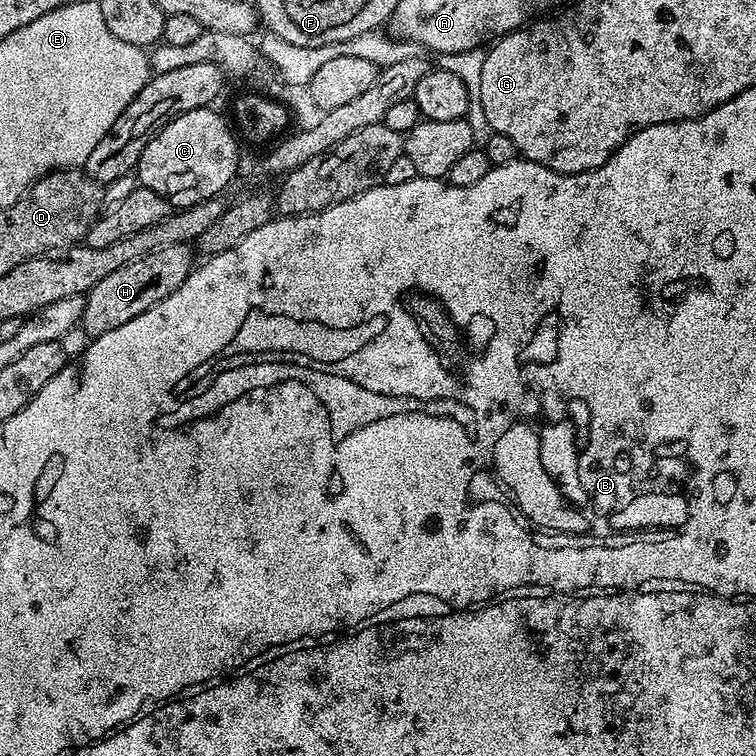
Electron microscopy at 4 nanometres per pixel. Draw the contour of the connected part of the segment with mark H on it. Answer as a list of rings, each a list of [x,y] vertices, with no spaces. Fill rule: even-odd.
[[[175,244],[150,254],[142,254],[142,258],[134,258],[134,262],[126,262],[126,266],[106,274],[106,278],[102,278],[102,282],[98,282],[98,286],[91,288],[83,297],[84,309],[79,327],[84,328],[88,338],[95,338],[110,330],[118,330],[118,326],[126,326],[130,318],[138,318],[138,314],[150,310],[150,306],[174,294],[174,290],[186,282],[194,267],[192,256],[194,252],[189,245]]]

